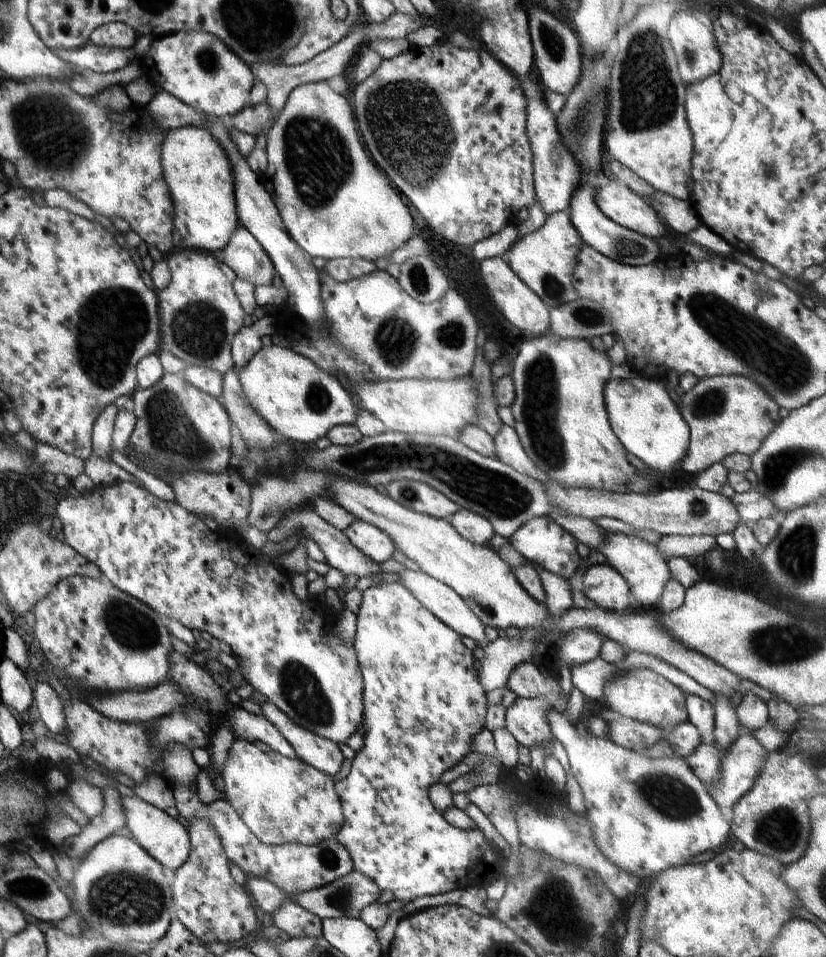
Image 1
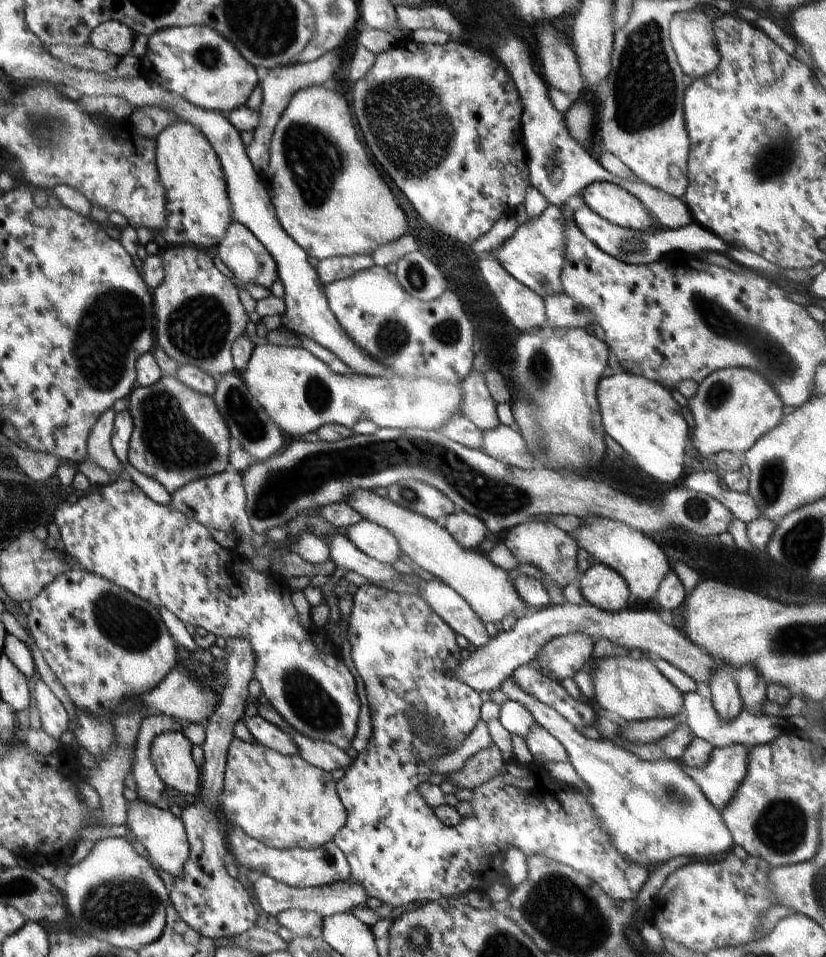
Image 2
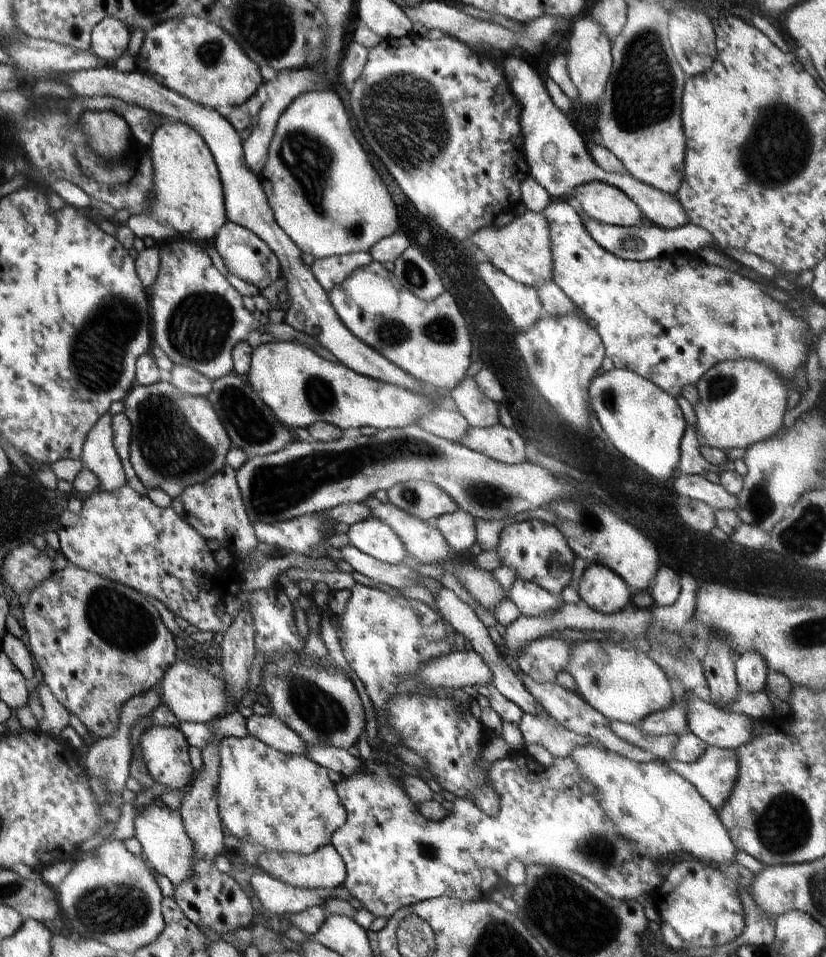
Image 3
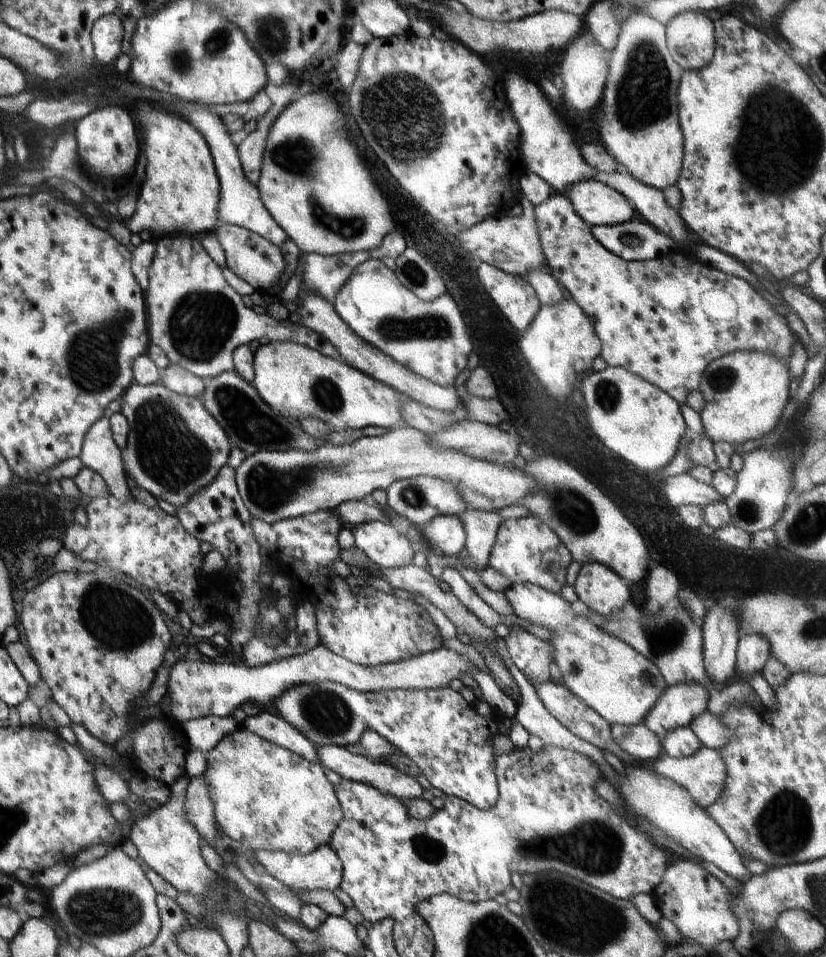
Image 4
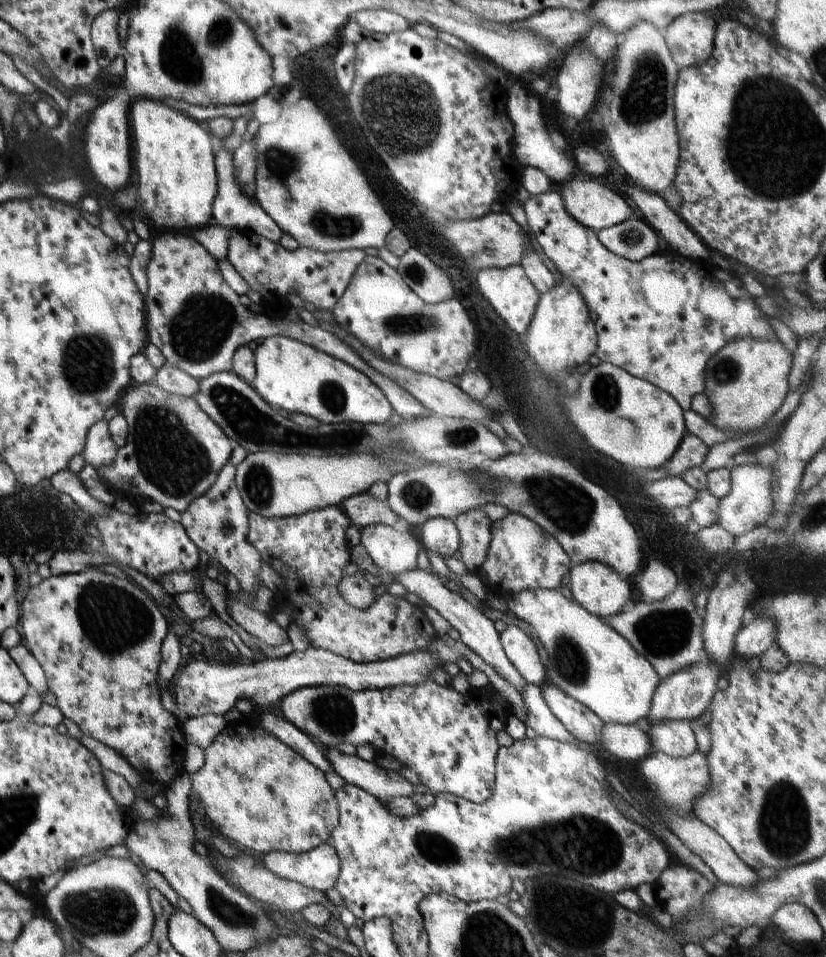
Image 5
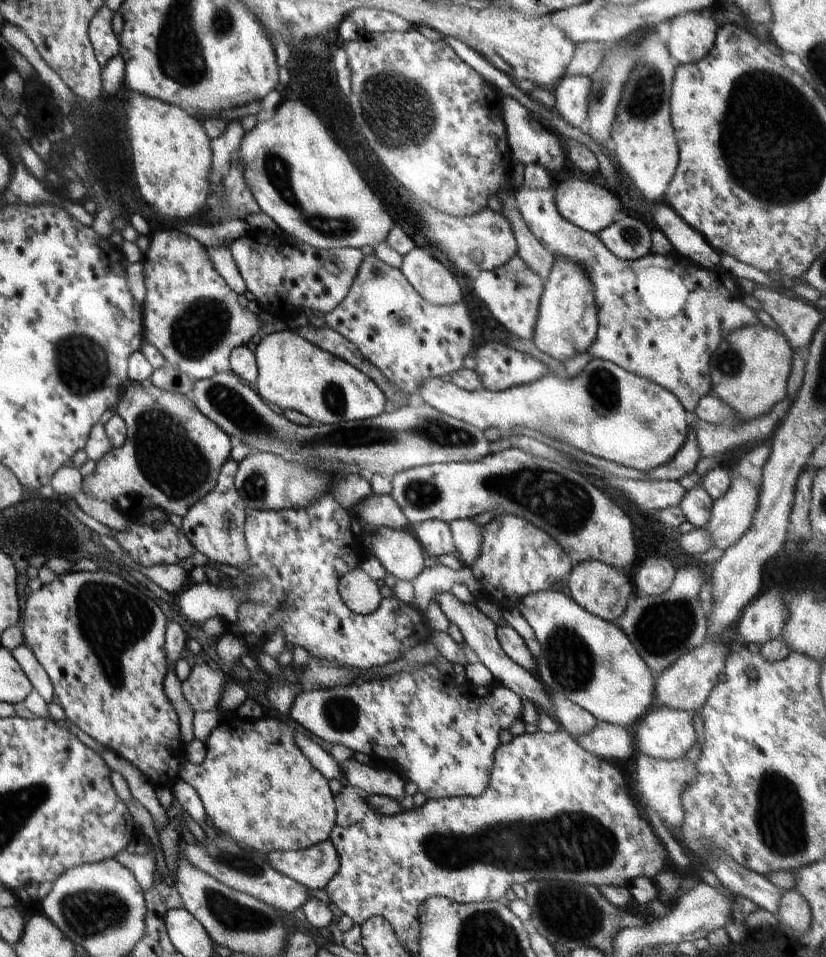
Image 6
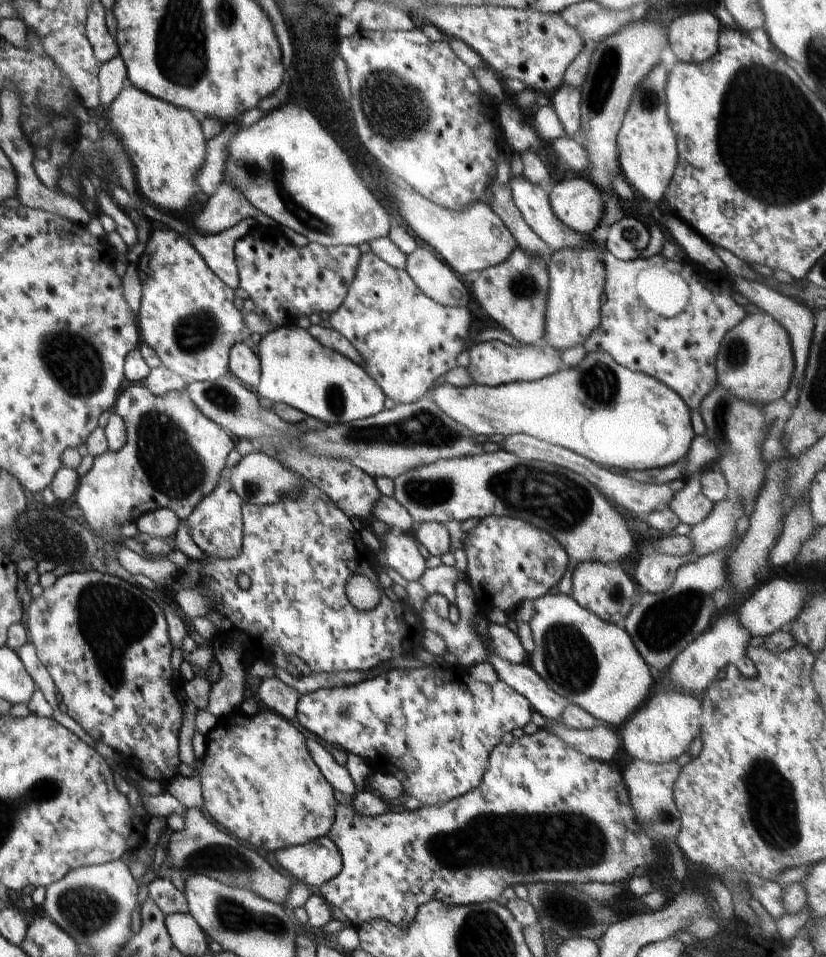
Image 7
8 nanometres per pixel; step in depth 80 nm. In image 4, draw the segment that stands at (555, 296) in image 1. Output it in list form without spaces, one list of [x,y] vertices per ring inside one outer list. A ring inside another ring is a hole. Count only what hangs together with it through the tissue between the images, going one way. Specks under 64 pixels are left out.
[[[524,204],[522,210],[524,211],[522,216],[517,218],[510,216],[486,218],[479,224],[470,226],[468,230],[458,232],[456,238],[468,256],[473,257],[473,254],[475,254],[481,260],[481,263],[494,266],[507,274],[525,278],[528,272],[547,267],[544,252],[542,246],[540,246],[540,236],[538,236],[532,205]]]

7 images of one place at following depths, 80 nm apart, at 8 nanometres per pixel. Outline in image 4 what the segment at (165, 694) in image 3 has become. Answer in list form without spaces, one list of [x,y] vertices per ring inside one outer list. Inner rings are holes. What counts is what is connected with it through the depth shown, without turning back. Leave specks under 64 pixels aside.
[[[318,645],[304,654],[298,654],[268,664],[248,668],[244,664],[206,664],[194,660],[178,661],[170,670],[168,692],[170,712],[177,724],[184,721],[206,718],[208,716],[227,717],[243,703],[260,706],[276,700],[284,690],[298,684],[312,682],[338,682],[358,693],[384,691],[390,689],[434,689],[448,687],[452,680],[460,679],[462,674],[475,668],[466,656],[452,650],[441,648],[412,656],[408,660],[381,666],[361,666]]]

